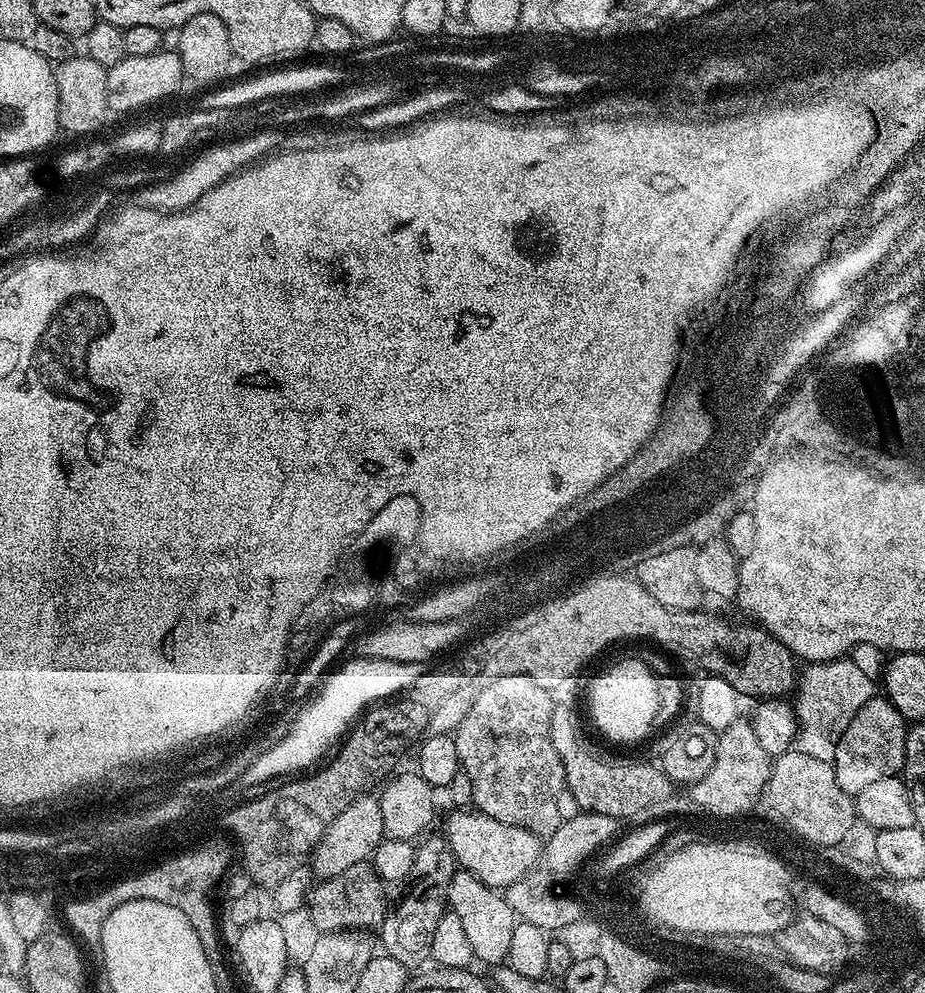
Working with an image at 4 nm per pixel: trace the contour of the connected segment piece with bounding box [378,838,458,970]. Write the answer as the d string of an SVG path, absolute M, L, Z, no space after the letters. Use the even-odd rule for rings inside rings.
M428 840L417 847L412 877L407 885L408 893L397 904L395 901L394 907L384 917L384 923L378 929L380 940L384 943L383 951L387 956L396 958L410 970L415 969L415 964L431 957L430 942L434 942L434 930L438 921L449 911L448 891L457 871L458 865L447 840Z

